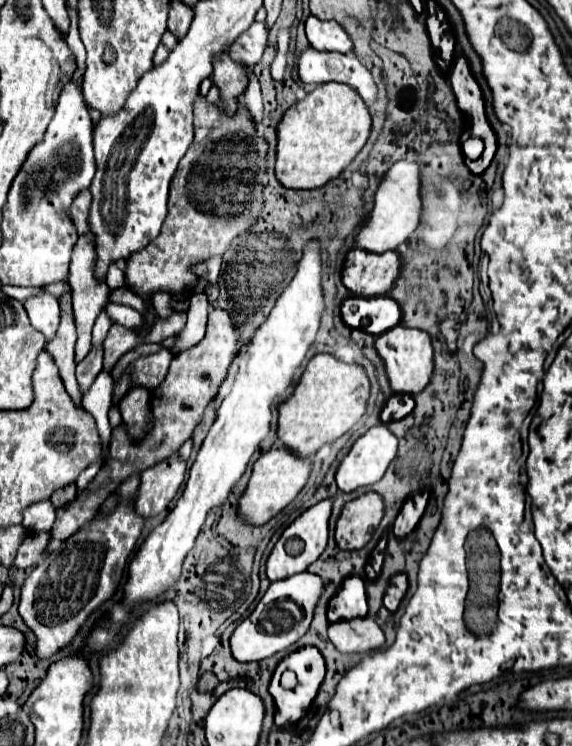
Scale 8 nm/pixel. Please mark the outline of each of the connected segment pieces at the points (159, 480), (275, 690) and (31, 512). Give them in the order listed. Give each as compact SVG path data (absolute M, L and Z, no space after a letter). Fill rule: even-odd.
M171 454L163 462L141 472L141 486L137 490L135 508L137 514L143 516L157 516L167 508L167 504L177 494L183 478L185 478L187 464L179 454Z
M305 646L305 648L299 648L295 652L287 654L277 664L277 668L273 672L273 678L271 678L271 684L269 684L269 694L273 696L273 702L275 702L275 724L285 726L285 724L301 720L307 714L307 710L311 708L311 702L317 696L317 690L319 690L323 678L325 678L325 660L323 660L323 656L319 654L317 648ZM283 670L293 670L297 674L297 686L291 692L281 688L281 684L279 684L279 676L281 676Z
M49 500L35 502L23 512L23 526L27 532L49 532L55 522L55 506Z

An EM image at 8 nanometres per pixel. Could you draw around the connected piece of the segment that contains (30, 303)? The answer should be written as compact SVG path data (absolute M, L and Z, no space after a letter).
M35 294L25 300L25 310L33 328L45 334L51 340L59 328L59 304L57 298L51 294Z

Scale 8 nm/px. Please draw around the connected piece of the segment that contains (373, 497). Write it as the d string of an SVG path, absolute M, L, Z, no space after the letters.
M367 492L341 508L337 526L335 526L335 542L341 550L359 550L369 540L377 524L381 522L385 512L383 500L375 492Z

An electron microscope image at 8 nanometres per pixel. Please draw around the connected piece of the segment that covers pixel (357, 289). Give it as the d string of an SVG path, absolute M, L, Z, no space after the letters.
M351 248L343 264L343 284L353 296L373 298L385 296L399 276L399 254L397 252L367 252Z

